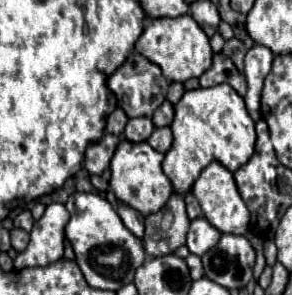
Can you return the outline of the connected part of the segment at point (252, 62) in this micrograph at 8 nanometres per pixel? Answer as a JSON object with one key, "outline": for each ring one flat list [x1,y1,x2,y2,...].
{"outline":[[255,45,247,51,245,55,245,81,247,81,247,95,245,105,247,111,251,115,253,121,259,121,259,101,261,101,261,89,263,89,263,81,267,77,267,73,271,71,271,63,273,63,273,53,263,47,263,45]]}

